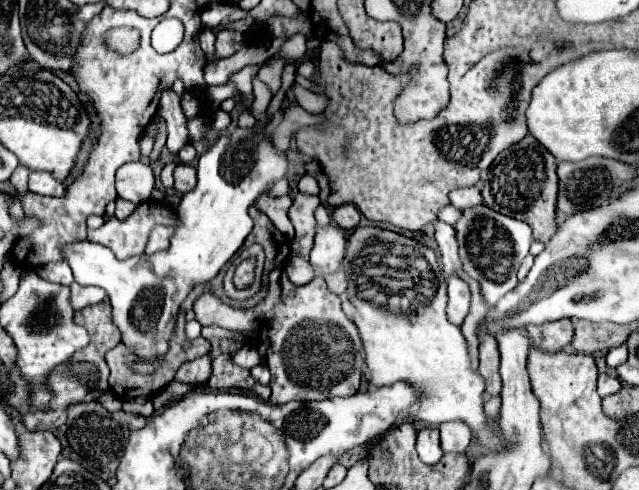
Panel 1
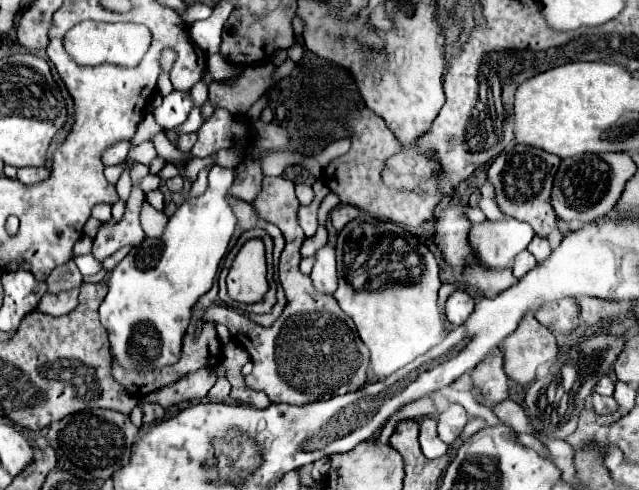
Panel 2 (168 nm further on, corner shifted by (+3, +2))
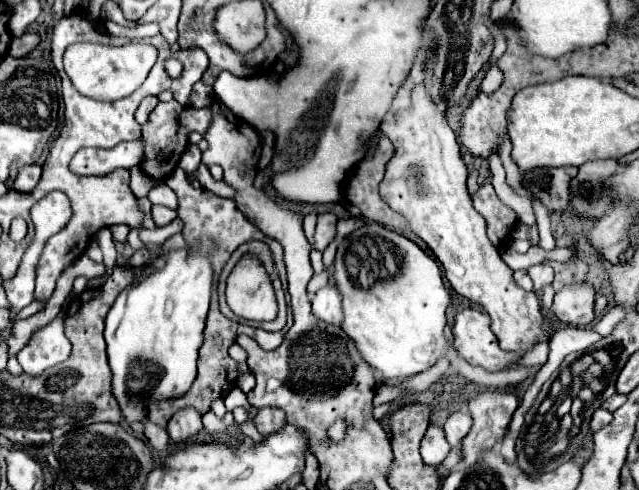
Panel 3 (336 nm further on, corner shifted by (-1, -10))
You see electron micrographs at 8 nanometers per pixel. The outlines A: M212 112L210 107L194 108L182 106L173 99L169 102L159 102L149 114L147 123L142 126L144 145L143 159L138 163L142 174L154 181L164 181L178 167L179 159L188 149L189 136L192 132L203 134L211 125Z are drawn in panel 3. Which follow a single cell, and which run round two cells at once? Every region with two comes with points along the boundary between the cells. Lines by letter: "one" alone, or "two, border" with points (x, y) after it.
A: one

